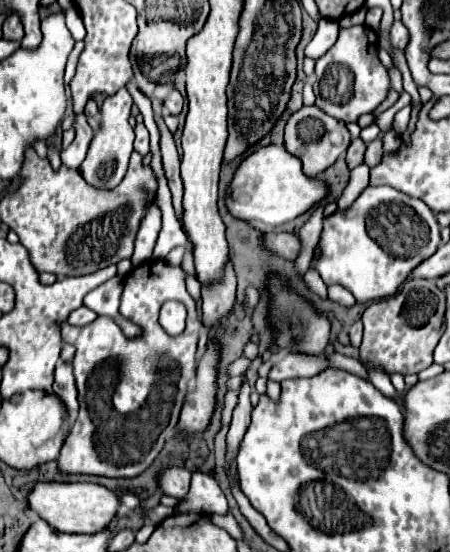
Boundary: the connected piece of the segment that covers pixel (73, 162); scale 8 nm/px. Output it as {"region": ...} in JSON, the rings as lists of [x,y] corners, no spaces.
{"region":[[[83,113],[77,117],[73,127],[77,131],[75,141],[67,149],[61,151],[61,161],[69,169],[79,169],[81,163],[85,161],[85,157],[87,157],[87,151],[89,151],[89,145],[91,145],[91,139],[93,139],[95,133],[93,133],[93,129],[87,123],[87,117]]]}

